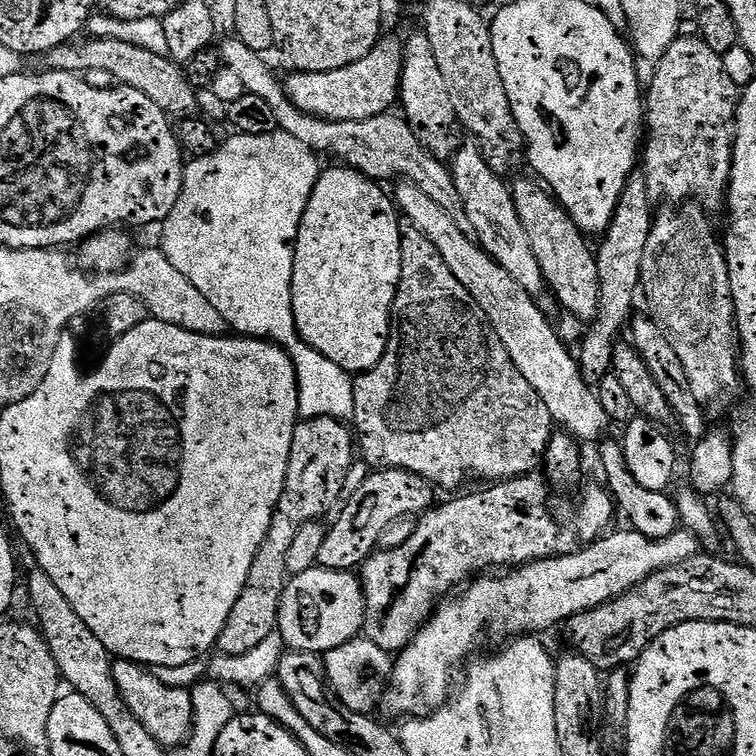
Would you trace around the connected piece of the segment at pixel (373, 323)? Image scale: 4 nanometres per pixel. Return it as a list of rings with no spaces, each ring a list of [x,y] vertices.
[[[336,166],[340,168],[325,167],[316,180],[314,190],[308,199],[306,210],[302,214],[302,222],[298,230],[296,239],[296,249],[294,250],[294,278],[292,279],[292,297],[294,298],[294,320],[298,326],[298,334],[318,354],[330,358],[334,366],[342,366],[350,374],[369,372],[386,354],[388,349],[388,335],[392,333],[392,303],[396,297],[396,291],[402,278],[402,246],[400,245],[400,225],[401,217],[394,203],[393,197],[383,192],[381,185],[368,176],[362,175],[347,166]]]

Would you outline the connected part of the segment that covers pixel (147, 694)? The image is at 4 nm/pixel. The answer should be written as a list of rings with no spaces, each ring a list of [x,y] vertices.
[[[117,659],[113,663],[112,673],[134,718],[138,718],[138,722],[142,722],[142,726],[150,730],[150,734],[163,748],[176,750],[188,743],[194,731],[194,705],[189,689],[166,686],[155,677],[152,670],[135,664],[133,660]]]

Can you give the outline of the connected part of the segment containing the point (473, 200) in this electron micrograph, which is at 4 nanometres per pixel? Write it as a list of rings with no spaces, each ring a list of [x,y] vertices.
[[[475,142],[461,143],[459,152],[450,161],[450,171],[454,186],[458,186],[459,197],[466,208],[466,215],[473,226],[472,236],[477,244],[492,256],[498,266],[502,266],[510,277],[532,297],[540,298],[546,292],[545,280],[538,259],[531,249],[529,235],[515,208],[512,189],[505,177],[499,176],[480,153],[480,146]]]

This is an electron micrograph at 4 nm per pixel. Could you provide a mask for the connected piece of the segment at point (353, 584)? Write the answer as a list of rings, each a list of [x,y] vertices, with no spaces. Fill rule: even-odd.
[[[319,566],[291,577],[282,594],[278,631],[285,645],[293,652],[323,654],[357,639],[364,630],[364,585],[355,571],[339,572]]]

